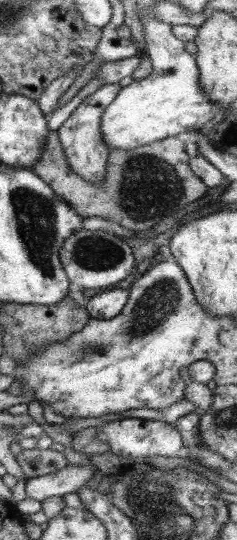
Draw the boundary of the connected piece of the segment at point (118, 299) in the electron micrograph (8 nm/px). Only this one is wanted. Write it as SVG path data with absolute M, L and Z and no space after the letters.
M116 288L116 290L106 290L102 294L97 294L86 300L84 307L91 318L100 320L110 320L118 316L124 305L127 303L130 291Z

